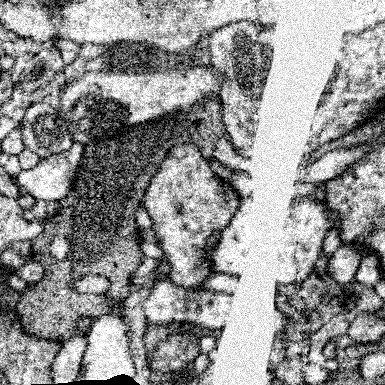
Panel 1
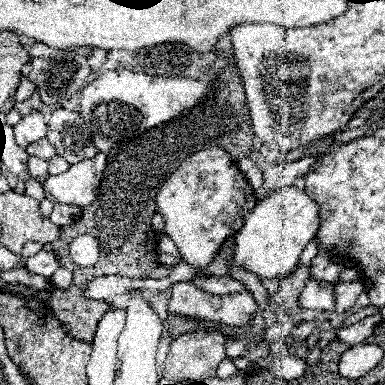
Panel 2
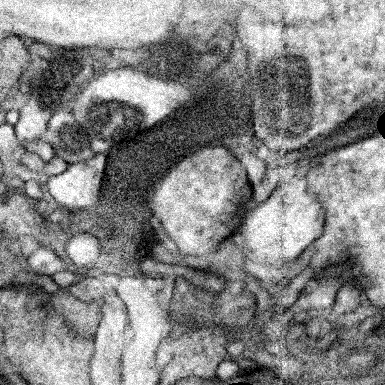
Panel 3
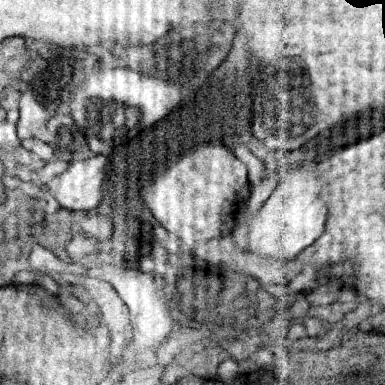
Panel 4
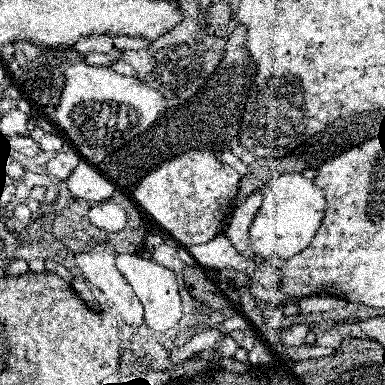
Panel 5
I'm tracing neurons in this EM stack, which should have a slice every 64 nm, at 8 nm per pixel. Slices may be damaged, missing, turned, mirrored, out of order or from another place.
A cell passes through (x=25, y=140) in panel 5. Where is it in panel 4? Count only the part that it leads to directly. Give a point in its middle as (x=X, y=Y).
(x=23, y=157)

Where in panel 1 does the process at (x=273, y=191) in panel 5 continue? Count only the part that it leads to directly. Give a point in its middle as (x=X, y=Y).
(x=283, y=251)

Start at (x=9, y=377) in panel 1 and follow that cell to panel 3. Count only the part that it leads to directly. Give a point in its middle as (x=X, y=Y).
(x=38, y=345)

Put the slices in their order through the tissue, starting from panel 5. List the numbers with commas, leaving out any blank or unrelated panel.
5, 4, 3, 2, 1

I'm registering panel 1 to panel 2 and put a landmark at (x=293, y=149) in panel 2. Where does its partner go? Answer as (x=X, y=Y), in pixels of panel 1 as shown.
(x=311, y=152)

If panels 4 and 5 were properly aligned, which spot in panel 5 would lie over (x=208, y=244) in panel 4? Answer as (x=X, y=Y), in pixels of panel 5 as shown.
(x=202, y=249)

